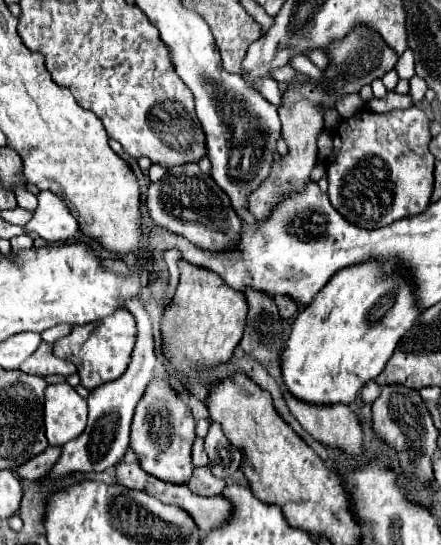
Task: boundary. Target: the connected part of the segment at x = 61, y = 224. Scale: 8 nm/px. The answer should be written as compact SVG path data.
M52 192L38 194L38 208L30 222L24 224L24 230L26 234L38 234L48 242L74 242L80 238L76 218L60 196Z

